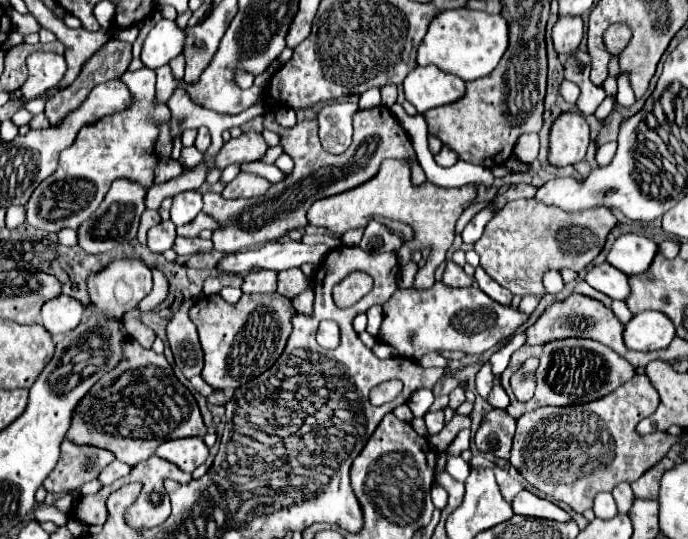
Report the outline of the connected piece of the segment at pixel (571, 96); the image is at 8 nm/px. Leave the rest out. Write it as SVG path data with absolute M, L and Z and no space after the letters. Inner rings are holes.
M563 80L563 84L561 84L561 96L565 98L565 102L575 104L577 98L579 98L579 86L573 84L573 82L569 82L569 80Z

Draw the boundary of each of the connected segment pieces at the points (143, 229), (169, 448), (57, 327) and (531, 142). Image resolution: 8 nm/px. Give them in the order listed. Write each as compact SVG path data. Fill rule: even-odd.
M145 210L143 212L143 216L141 216L141 224L139 224L139 234L137 234L137 238L145 244L145 238L147 238L147 230L151 228L151 226L155 226L155 224L159 224L161 222L161 216L159 216L159 212L156 210Z
M179 438L163 442L155 454L173 462L183 472L191 474L197 466L207 460L207 444L203 442L203 438Z
M57 296L43 304L41 320L45 330L55 338L63 338L69 330L73 330L83 318L83 306L79 300L71 296Z
M538 134L521 135L515 144L515 148L523 151L523 162L531 164L539 153L540 140Z

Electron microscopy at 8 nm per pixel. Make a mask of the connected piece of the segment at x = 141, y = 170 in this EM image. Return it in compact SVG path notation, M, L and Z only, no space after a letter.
M141 68L125 72L121 80L131 90L135 104L119 114L105 116L95 124L79 130L75 142L61 152L59 168L51 178L45 178L31 194L27 208L27 222L45 232L59 232L63 228L79 228L103 202L111 184L119 178L137 180L139 186L149 188L153 184L153 172L157 166L155 144L159 138L159 126L169 122L171 112L165 104L153 104L155 98L155 72Z

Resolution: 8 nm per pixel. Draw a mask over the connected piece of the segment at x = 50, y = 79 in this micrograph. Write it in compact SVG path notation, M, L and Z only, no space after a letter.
M35 52L27 60L29 78L21 86L23 98L35 98L47 88L53 88L61 82L67 68L55 68L55 56L47 52Z

